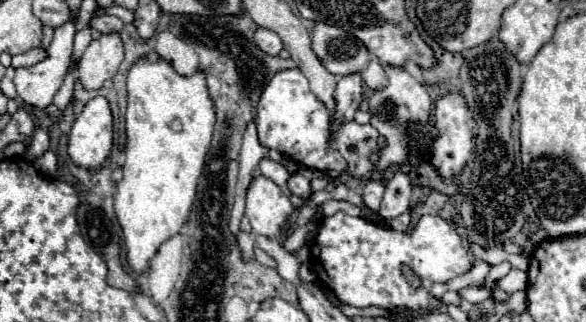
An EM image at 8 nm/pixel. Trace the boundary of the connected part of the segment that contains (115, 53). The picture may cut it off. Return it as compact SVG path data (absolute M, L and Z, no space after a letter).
M116 33L102 35L92 41L80 63L78 63L78 79L84 89L100 89L104 81L112 79L124 59L124 47Z

